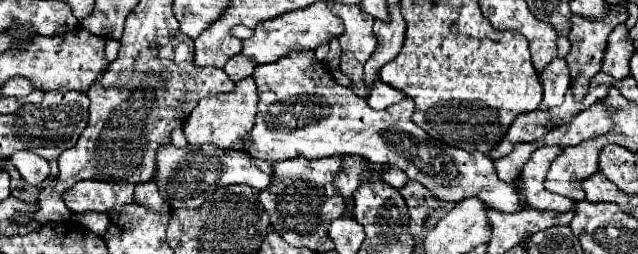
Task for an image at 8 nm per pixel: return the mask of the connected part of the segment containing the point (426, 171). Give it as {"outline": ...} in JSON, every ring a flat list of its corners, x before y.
{"outline":[[299,52,293,56,285,56,285,60,277,60,273,64,259,64,253,74,259,90,259,108,257,108,257,122,253,126,253,132,249,132,243,138,243,148,253,158,261,160,289,160,297,156,305,156,309,160,327,158,333,154,357,154,365,156,373,164,381,166,399,166,411,180,421,182,431,194,449,204,457,204,465,200,467,196,477,196,485,204,489,204,495,210,501,212,519,212,519,198,511,184,499,180,493,160,481,152,465,152,447,144,439,144,433,140,427,132,423,132,417,124,411,122,411,114,415,110,413,100,405,98,399,104,393,104,381,112,369,108,365,100,355,96,351,88,339,86,331,72,315,60,313,52]]}

